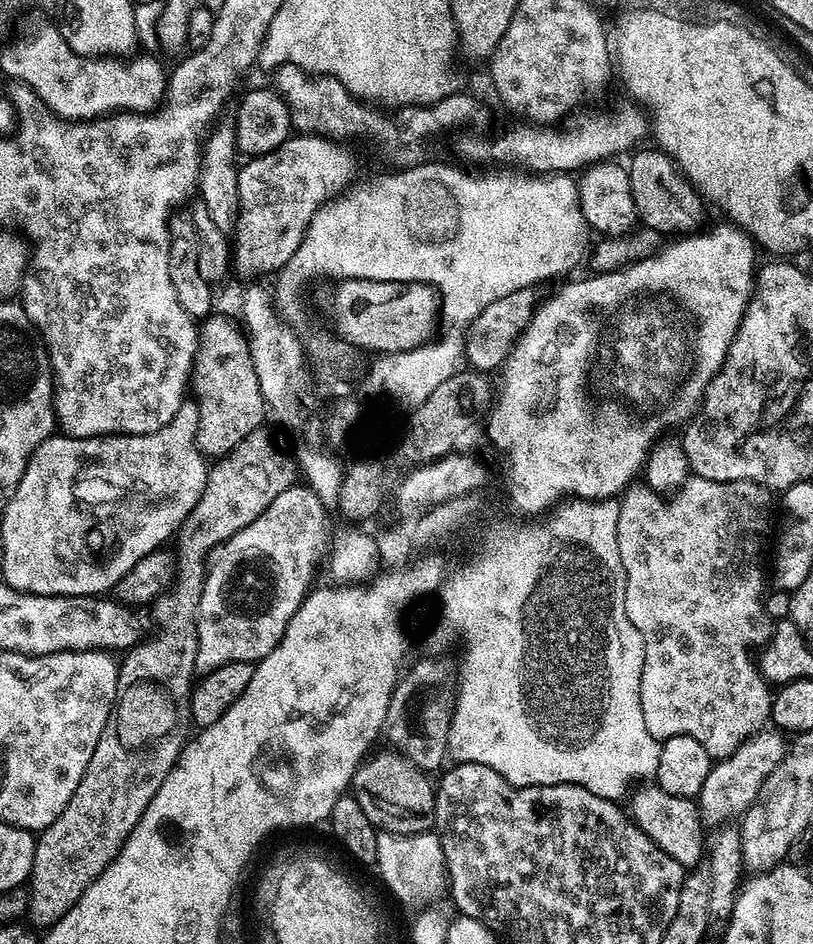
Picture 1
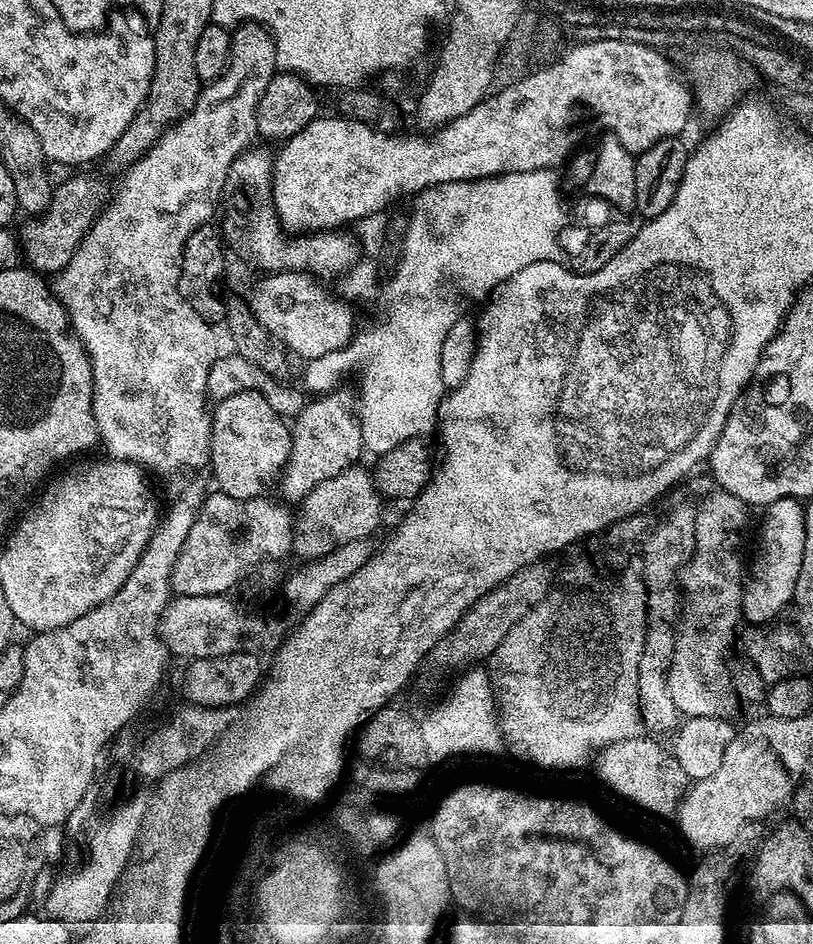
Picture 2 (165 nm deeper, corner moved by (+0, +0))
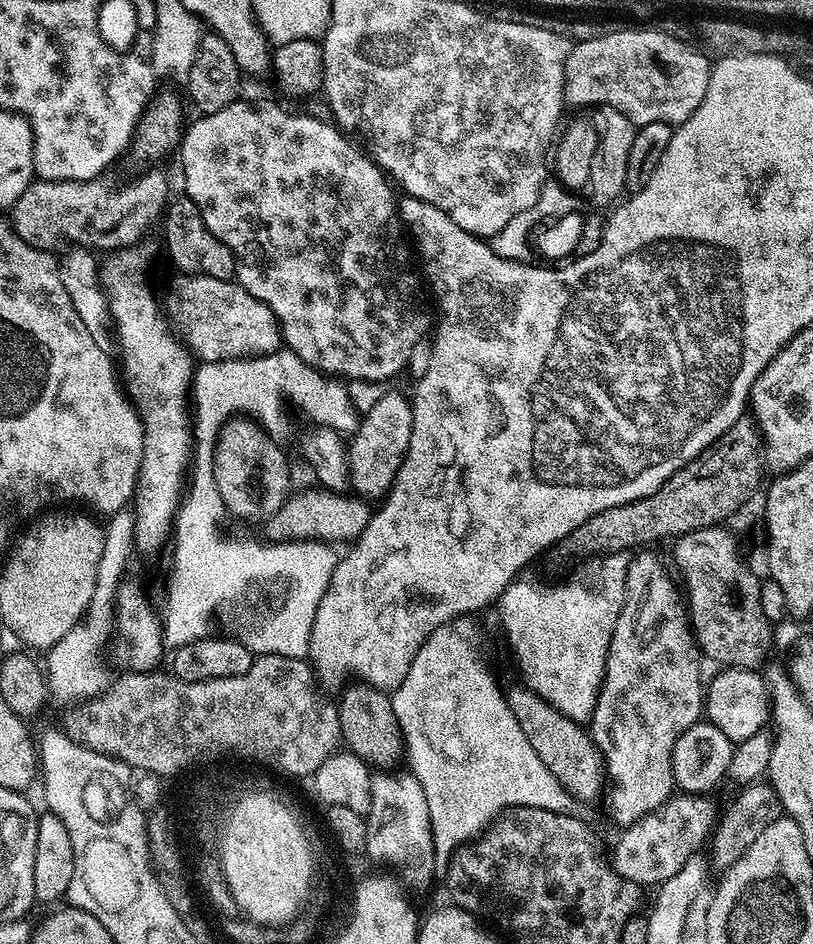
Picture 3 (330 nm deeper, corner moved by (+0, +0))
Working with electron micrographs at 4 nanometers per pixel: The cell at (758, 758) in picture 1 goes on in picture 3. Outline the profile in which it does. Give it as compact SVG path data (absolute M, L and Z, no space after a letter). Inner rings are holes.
M676 794L671 800L666 801L661 808L654 810L650 814L646 814L638 822L627 825L623 829L624 832L616 840L616 845L610 848L610 863L612 869L622 878L626 878L639 884L647 886L659 886L665 880L674 878L674 874L678 874L678 870L682 870L682 866L686 866L686 862L691 856L697 855L701 851L700 847L705 847L706 841L711 837L718 823L718 808L700 794Z

